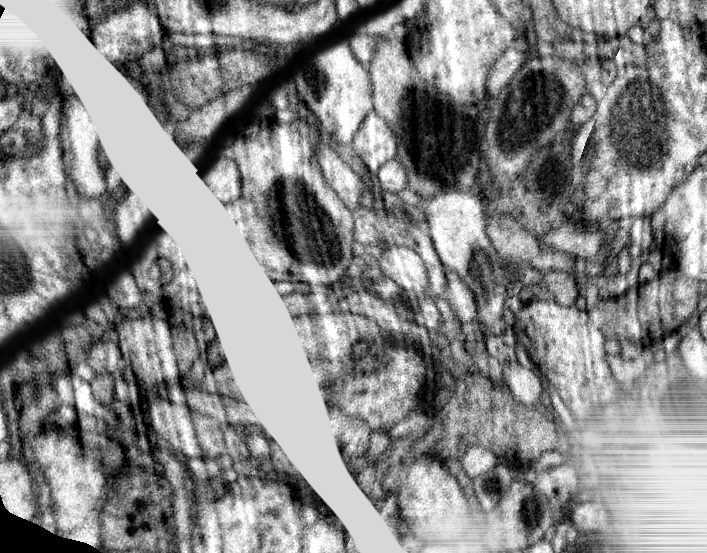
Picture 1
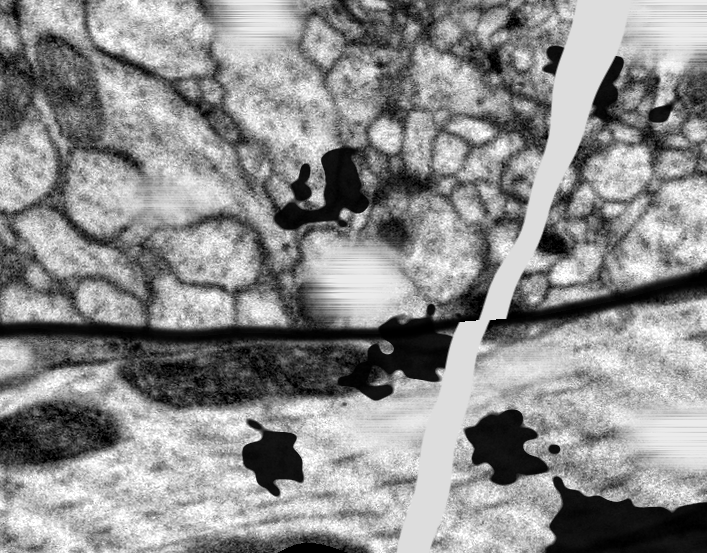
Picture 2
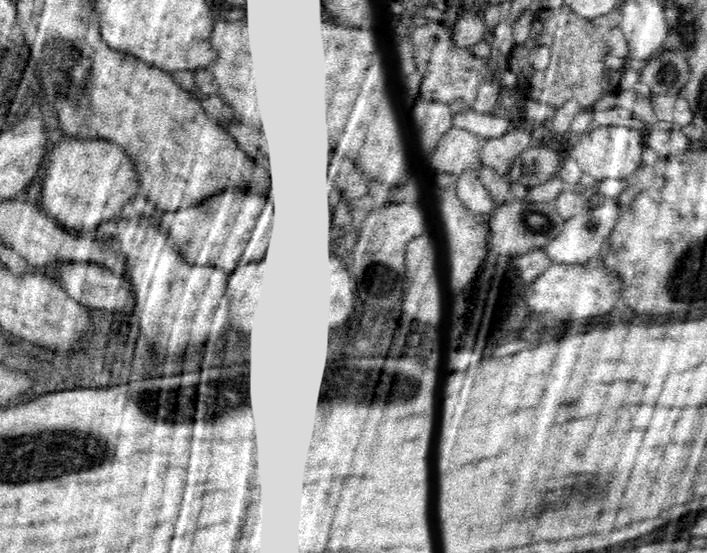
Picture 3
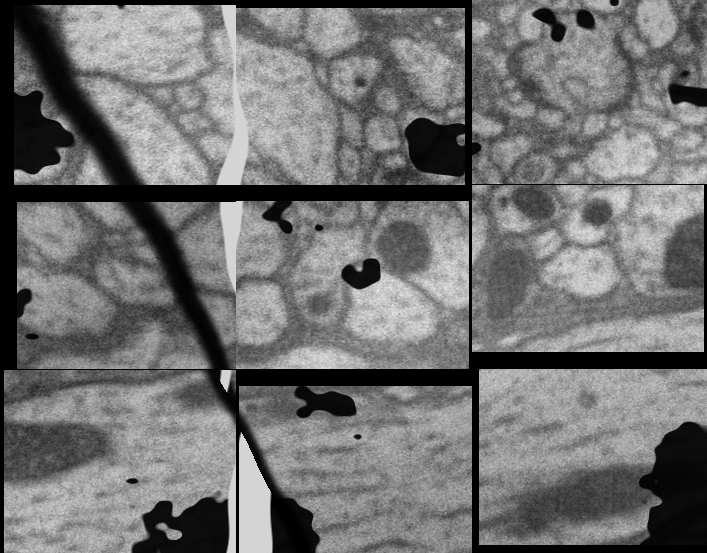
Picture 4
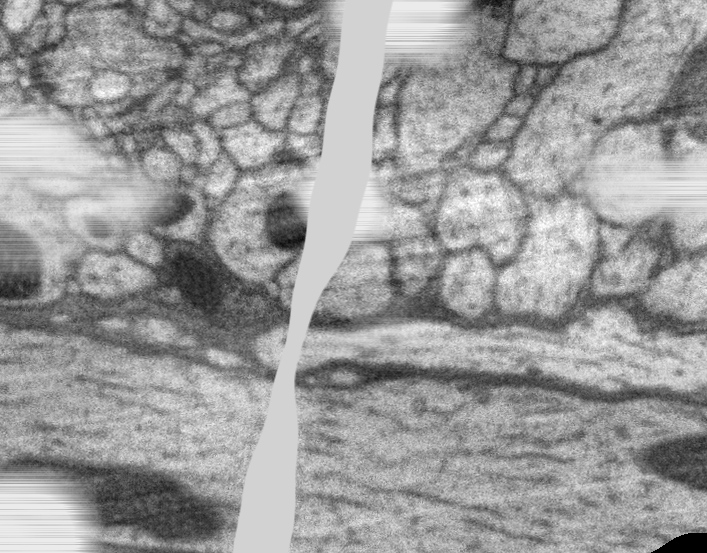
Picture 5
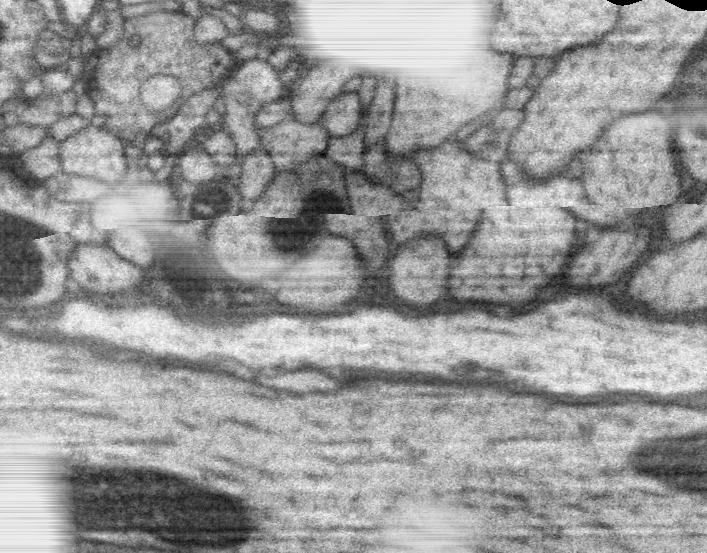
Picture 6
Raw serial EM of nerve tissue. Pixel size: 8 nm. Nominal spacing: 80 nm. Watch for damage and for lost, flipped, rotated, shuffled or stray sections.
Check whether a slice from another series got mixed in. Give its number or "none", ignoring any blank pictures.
1

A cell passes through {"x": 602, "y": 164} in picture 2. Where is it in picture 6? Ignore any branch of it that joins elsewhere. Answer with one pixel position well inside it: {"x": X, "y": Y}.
{"x": 96, "y": 153}

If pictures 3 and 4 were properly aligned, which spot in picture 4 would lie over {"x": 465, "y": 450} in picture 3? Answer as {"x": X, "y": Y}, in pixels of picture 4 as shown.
{"x": 488, "y": 445}

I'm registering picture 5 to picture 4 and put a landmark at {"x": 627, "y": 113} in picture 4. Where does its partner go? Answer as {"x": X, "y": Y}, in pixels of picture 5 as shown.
{"x": 55, "y": 107}

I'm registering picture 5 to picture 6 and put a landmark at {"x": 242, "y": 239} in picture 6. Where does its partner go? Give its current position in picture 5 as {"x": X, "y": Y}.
{"x": 243, "y": 236}

